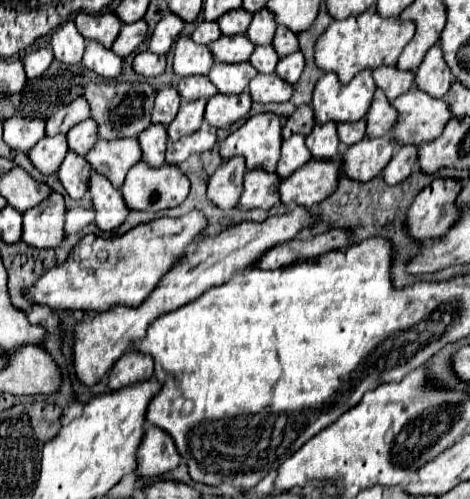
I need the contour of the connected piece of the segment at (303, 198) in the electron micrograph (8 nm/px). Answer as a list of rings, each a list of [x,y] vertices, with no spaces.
[[[340,158],[334,162],[306,162],[290,178],[280,184],[280,198],[284,204],[296,202],[302,206],[312,206],[322,202],[334,192],[340,178]]]

